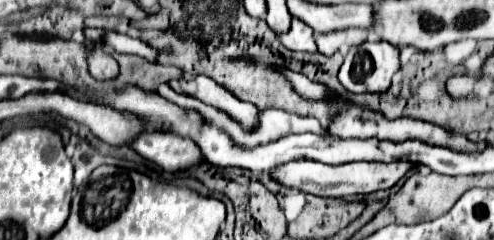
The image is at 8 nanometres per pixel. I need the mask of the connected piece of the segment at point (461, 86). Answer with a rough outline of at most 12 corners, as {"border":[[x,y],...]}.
{"border":[[455,75],[447,79],[451,97],[471,97],[473,75]]}

